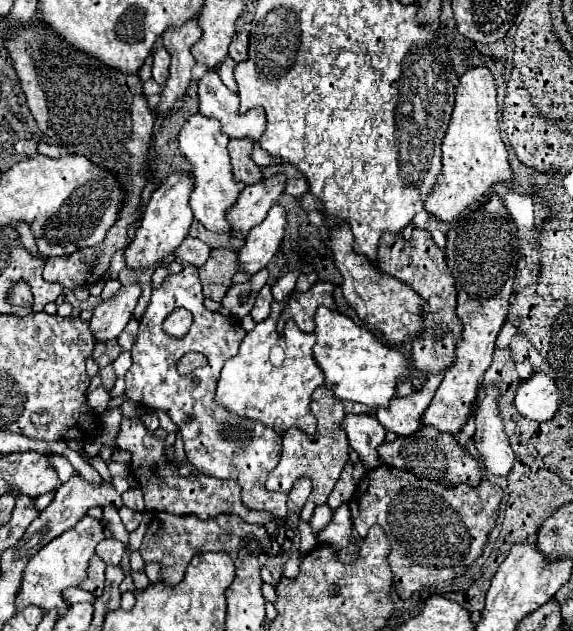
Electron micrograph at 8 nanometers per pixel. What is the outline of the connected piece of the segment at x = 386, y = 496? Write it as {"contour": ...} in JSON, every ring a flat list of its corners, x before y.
{"contour":[[380,465,364,475,348,505,352,525,360,537,364,537,372,525,380,525,390,537,392,549,388,565,396,593,408,599,422,587,462,575,466,567,482,555,488,533,496,523,500,501,502,489,488,479,482,479,478,487,442,485,418,479,408,471]]}

